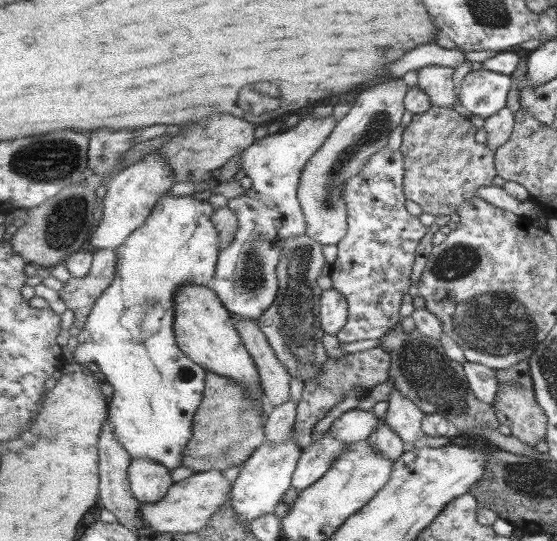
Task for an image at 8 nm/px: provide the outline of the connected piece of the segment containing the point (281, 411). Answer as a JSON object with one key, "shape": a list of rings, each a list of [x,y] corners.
{"shape":[[[290,401],[274,408],[269,408],[265,433],[269,444],[282,444],[291,438],[296,422],[299,404]]]}

